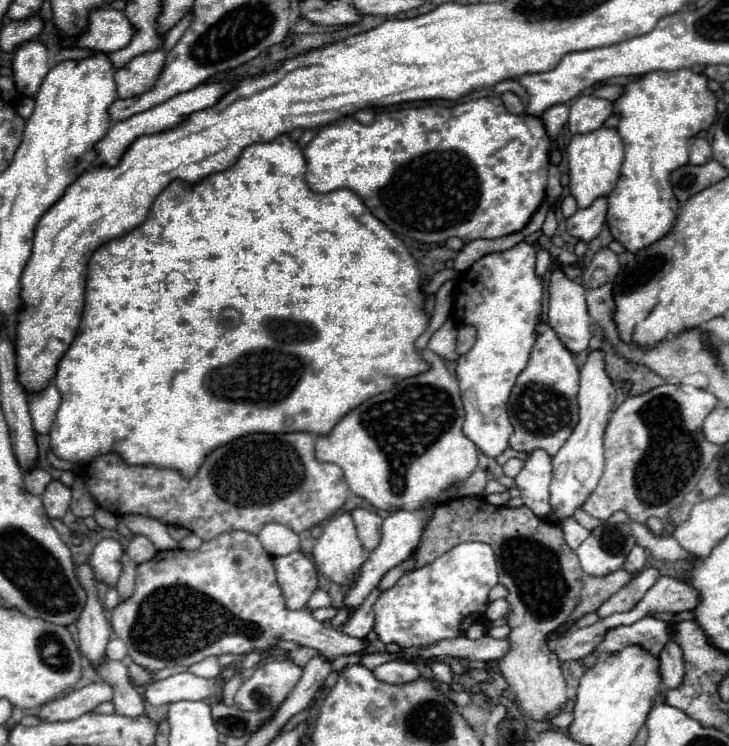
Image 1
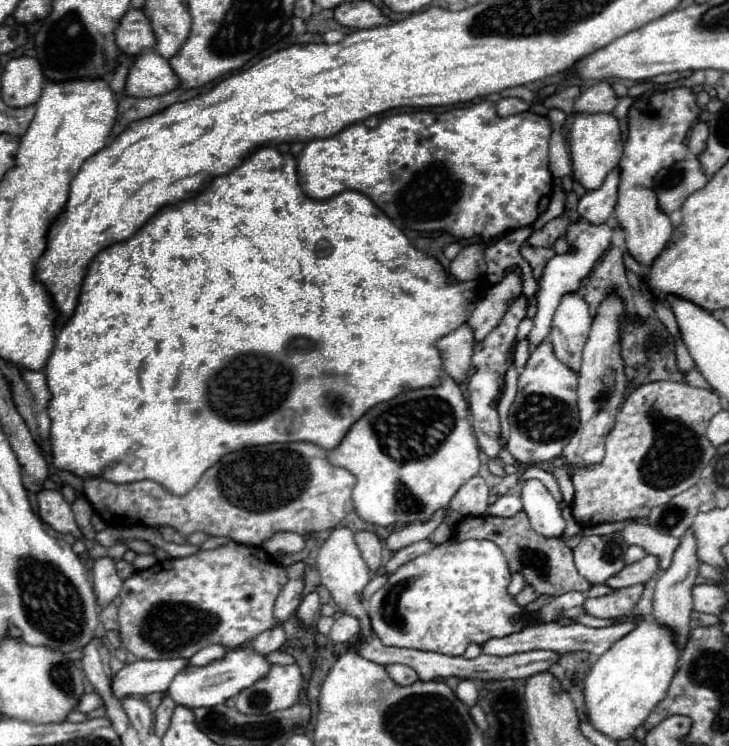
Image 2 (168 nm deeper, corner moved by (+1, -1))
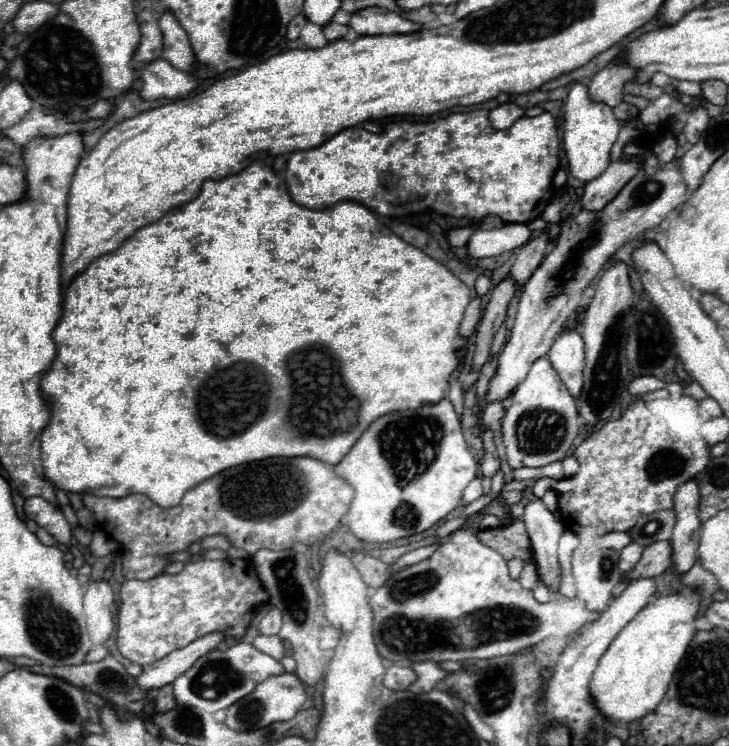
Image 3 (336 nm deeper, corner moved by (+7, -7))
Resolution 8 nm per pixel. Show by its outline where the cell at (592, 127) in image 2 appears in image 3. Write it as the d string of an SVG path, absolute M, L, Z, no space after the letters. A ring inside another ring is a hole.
M576 82L570 88L570 94L564 102L564 136L562 136L566 158L574 178L582 182L594 180L596 176L600 176L600 172L604 172L604 168L610 162L614 162L610 157L610 148L618 138L618 130L620 122L612 114L612 108L608 108L608 104L596 104L594 100L590 100L588 88Z

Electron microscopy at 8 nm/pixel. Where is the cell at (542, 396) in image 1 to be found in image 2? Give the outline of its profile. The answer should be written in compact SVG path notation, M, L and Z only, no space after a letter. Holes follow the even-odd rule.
M542 342L532 348L532 354L518 378L518 396L510 406L510 454L522 464L546 462L558 458L562 448L574 436L578 428L578 406L576 406L576 384L578 374L560 362L550 342Z

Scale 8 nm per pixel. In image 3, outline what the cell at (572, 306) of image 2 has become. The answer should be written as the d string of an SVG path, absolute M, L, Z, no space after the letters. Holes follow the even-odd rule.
M558 336L548 352L548 360L560 374L568 392L578 398L584 384L584 342L582 336Z

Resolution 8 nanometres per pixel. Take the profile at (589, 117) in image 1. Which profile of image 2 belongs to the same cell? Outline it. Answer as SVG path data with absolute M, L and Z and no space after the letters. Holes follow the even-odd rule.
M598 82L590 86L574 104L576 114L598 114L598 112L612 112L618 104L618 96L614 94L608 82Z

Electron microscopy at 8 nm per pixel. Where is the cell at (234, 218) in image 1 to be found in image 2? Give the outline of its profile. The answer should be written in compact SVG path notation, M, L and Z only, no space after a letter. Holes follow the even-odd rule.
M262 146L230 174L214 178L206 192L162 208L132 238L112 244L94 256L84 277L74 316L58 332L54 352L44 370L52 392L48 404L52 418L52 464L76 476L100 476L110 482L148 478L162 484L168 492L182 496L224 454L246 446L300 440L332 450L348 428L372 406L404 390L438 384L442 360L434 342L460 328L480 298L478 282L448 284L444 268L434 258L416 250L368 196L356 190L344 190L328 200L312 200L298 184L296 158L290 152L282 154L276 148Z

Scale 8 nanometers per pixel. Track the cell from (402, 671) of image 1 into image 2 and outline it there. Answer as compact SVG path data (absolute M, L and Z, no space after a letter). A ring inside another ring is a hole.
M390 664L386 666L386 672L400 686L408 686L418 680L418 674L410 666L404 666L404 664Z

